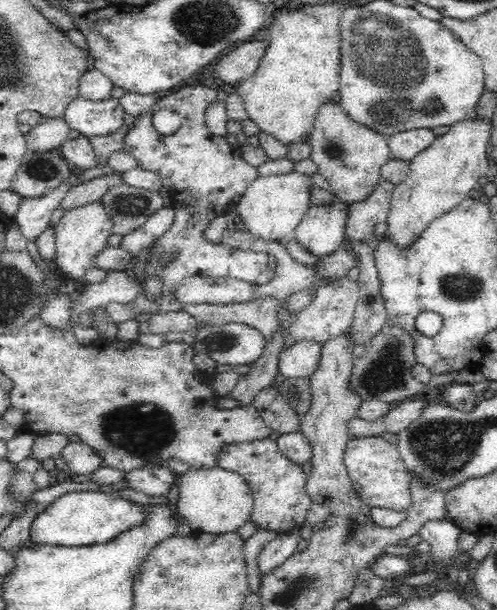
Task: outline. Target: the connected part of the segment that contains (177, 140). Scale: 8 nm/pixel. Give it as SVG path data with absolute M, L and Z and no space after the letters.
M182 85L182 88L178 91L171 92L170 94L167 94L166 96L162 95L159 97L158 101L154 104L154 107L151 109L150 116L153 114L153 112L157 112L157 110L161 110L161 108L172 108L179 116L182 118L181 126L179 127L179 130L175 132L175 134L171 134L171 136L161 136L159 132L155 132L155 128L153 128L152 125L152 119L150 117L141 116L141 117L135 117L134 122L129 126L127 132L125 132L124 136L124 146L123 149L125 152L133 155L133 158L135 158L135 161L137 161L137 166L139 168L143 168L147 171L155 172L163 181L164 186L167 187L167 190L169 193L171 193L171 198L173 200L171 207L174 210L174 221L173 224L170 226L170 229L165 232L165 234L161 235L161 238L158 238L155 242L151 244L151 248L149 250L150 258L145 263L144 269L142 271L141 277L135 278L137 282L143 282L146 281L148 278L155 278L159 280L160 282L160 289L161 294L163 295L171 295L176 294L176 290L179 288L180 282L183 282L183 279L189 278L192 275L207 275L207 277L231 277L233 280L239 280L239 281L245 281L254 285L265 285L267 282L269 282L273 275L275 274L276 268L277 268L277 261L274 256L271 256L267 253L260 253L257 252L248 252L248 251L242 251L240 248L233 248L229 246L225 246L222 242L220 243L214 243L213 241L210 241L209 239L206 239L204 237L204 230L209 226L210 222L212 220L215 220L217 216L221 216L227 211L227 208L233 200L234 196L241 196L242 194L245 194L245 191L247 190L247 187L253 182L257 177L258 173L256 168L253 166L250 166L245 162L240 155L240 148L238 146L232 146L228 141L225 140L225 137L213 135L212 132L209 130L209 127L207 127L205 119L203 116L205 116L205 108L215 100L215 96L217 96L218 90L211 89L208 87L204 87L203 85Z

